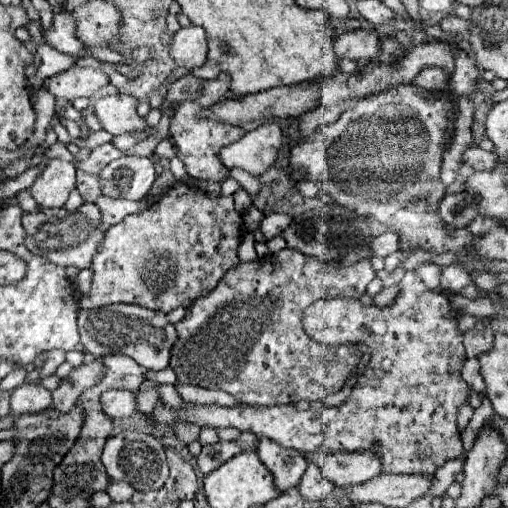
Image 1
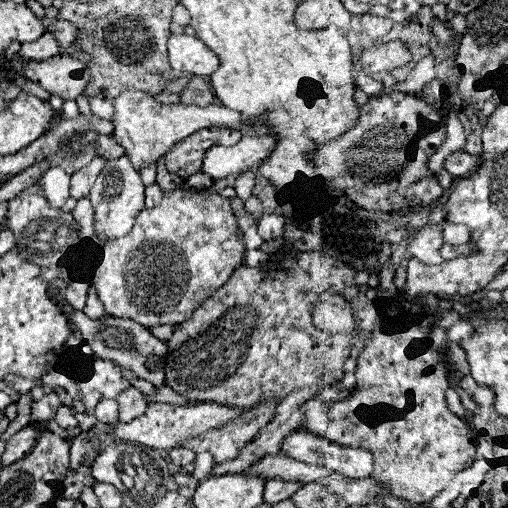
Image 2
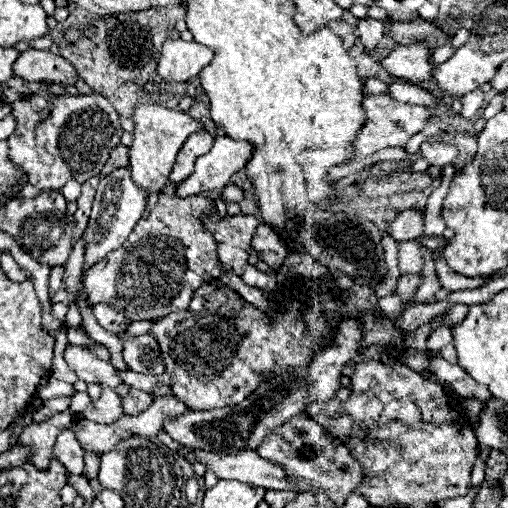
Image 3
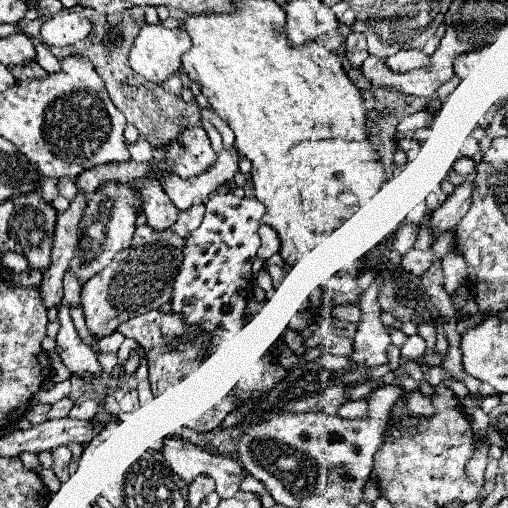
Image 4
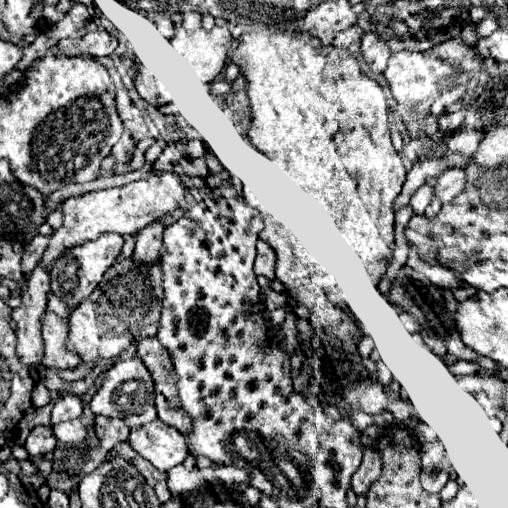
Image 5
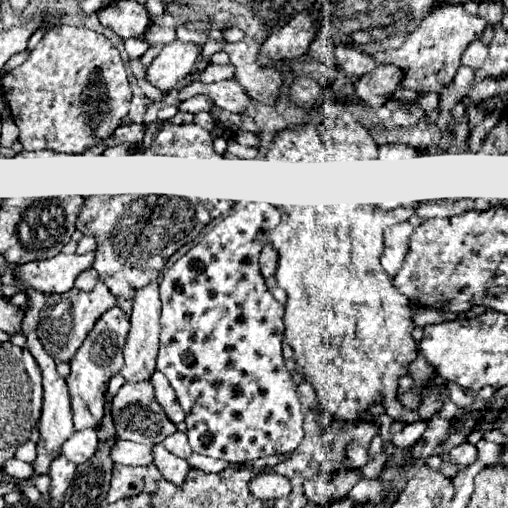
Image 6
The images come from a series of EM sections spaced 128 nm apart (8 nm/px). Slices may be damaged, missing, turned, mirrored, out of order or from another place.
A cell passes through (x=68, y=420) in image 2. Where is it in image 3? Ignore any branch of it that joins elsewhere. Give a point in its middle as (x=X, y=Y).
(x=68, y=452)

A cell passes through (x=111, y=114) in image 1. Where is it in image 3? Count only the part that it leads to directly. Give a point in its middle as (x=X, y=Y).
(x=159, y=134)

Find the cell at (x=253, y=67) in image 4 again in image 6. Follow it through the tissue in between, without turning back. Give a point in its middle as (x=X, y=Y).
(x=353, y=330)

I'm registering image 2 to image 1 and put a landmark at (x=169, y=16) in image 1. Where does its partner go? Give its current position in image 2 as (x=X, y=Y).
(x=171, y=15)

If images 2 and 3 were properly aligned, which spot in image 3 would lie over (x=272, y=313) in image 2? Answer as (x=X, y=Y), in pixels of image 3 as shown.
(x=266, y=316)

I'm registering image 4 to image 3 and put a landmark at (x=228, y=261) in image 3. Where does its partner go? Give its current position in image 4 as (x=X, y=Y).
(x=228, y=256)

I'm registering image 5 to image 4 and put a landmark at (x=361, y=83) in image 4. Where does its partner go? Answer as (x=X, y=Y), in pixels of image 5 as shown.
(x=384, y=77)

